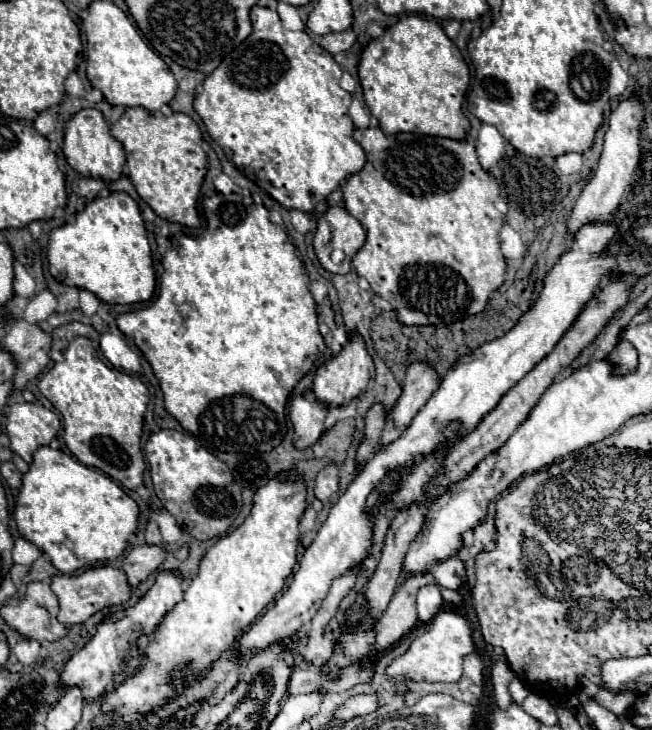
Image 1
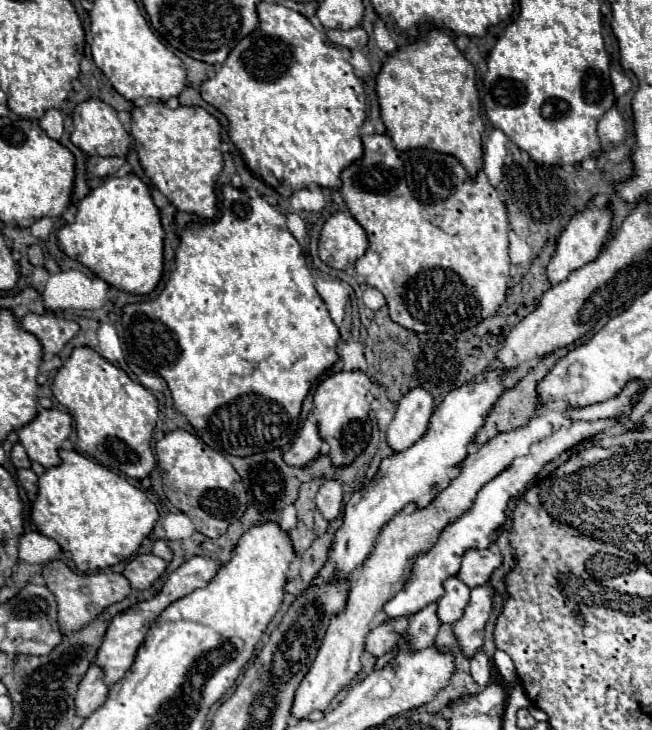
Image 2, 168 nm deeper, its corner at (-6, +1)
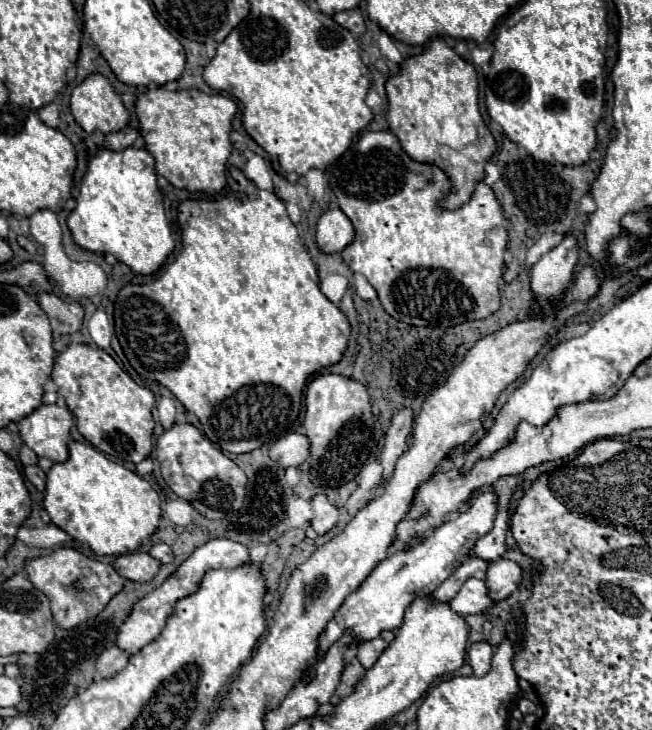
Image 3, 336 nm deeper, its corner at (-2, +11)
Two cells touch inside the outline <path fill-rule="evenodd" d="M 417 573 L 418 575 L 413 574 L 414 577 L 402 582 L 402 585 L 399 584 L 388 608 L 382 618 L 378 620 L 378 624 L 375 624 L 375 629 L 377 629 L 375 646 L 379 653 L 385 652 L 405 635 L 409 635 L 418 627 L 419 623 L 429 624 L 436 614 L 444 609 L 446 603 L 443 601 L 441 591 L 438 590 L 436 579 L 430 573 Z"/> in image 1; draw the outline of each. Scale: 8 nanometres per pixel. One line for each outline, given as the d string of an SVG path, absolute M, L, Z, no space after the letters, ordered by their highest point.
M417 572L414 577L406 579L396 588L388 608L382 618L375 624L377 629L376 649L385 652L393 647L405 635L414 631L419 623L417 620L416 594L425 585L437 586L437 581L430 573Z
M425 585L416 594L417 620L420 624L429 624L436 614L444 609L445 602L438 585Z

